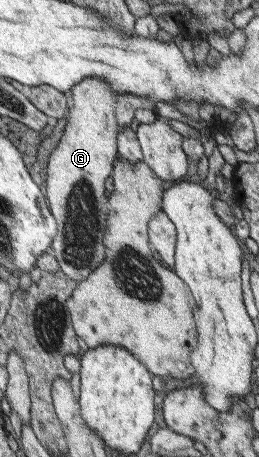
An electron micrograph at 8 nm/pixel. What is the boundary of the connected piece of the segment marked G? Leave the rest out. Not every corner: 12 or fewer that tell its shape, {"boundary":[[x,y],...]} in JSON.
{"boundary":[[84,78],[50,156],[57,262],[78,284],[107,257],[117,158],[110,83]]}

